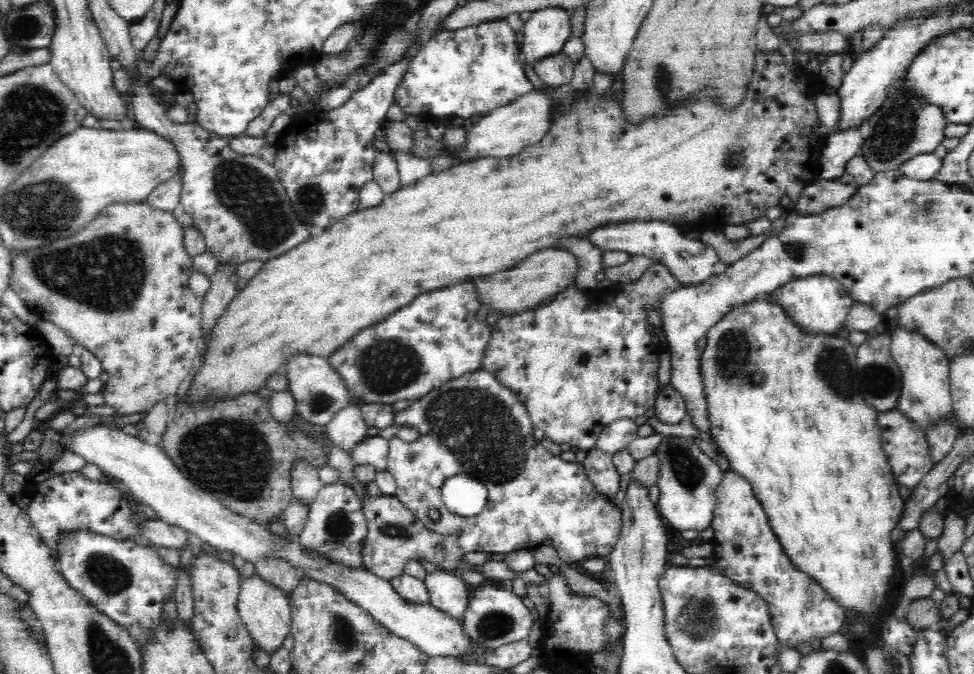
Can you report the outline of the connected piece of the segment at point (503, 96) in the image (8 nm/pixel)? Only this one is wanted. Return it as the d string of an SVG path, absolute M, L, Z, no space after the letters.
M495 20L458 28L422 46L395 88L394 101L406 115L415 115L421 125L424 114L436 119L484 117L533 90L520 59L515 32L507 22Z

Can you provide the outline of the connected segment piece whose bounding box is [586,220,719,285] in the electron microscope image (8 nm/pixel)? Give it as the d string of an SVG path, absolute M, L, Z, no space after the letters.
M654 220L654 222L634 222L634 224L606 224L606 228L598 228L598 232L590 232L586 240L604 251L620 251L629 256L644 255L653 258L656 263L667 266L672 276L684 284L694 285L712 276L712 268L719 259L711 246L700 240L690 240L680 235L675 225Z

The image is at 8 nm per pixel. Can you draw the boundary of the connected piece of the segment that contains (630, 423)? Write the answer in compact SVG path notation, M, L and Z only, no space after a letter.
M623 418L615 420L605 426L596 441L596 448L602 450L606 454L616 454L634 440L637 426L634 419Z

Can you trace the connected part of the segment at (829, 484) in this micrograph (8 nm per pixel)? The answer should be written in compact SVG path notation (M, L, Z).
M771 296L731 309L726 316L722 317L722 320L718 321L718 324L715 324L706 333L705 337L707 347L703 350L700 359L700 370L709 408L711 426L709 434L730 462L729 471L749 481L753 489L753 496L764 509L770 529L773 530L778 543L782 545L782 549L789 556L790 561L794 563L794 567L813 577L821 588L845 609L845 612L850 612L850 618L864 619L870 625L868 634L878 633L883 623L880 620L886 620L884 614L888 610L890 584L898 561L891 533L898 528L899 521L902 520L904 502L883 449L881 428L877 421L878 412L870 408L869 404L864 404L864 400L860 396L860 386L856 380L856 374L858 374L855 359L856 346L852 345L849 340L836 338L836 335L806 333L792 317L788 316L781 304L772 300Z

